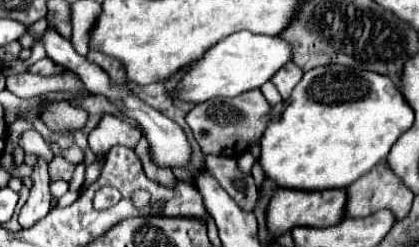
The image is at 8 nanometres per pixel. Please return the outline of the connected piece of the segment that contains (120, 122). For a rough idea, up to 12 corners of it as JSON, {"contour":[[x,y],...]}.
{"contour":[[106,115],[90,133],[96,155],[114,145],[136,147],[142,133],[124,119]]}

